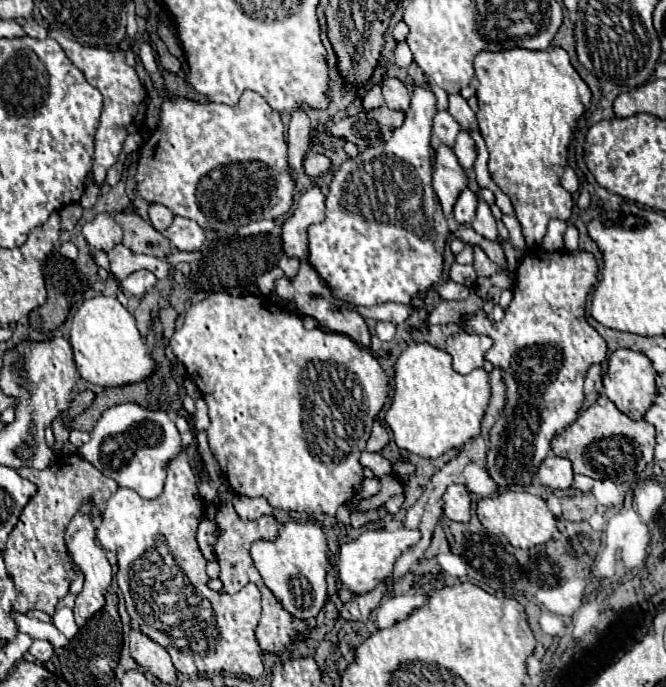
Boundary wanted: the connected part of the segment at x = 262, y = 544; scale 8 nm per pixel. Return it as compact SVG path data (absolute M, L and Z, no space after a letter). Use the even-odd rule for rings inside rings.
M289 521L281 527L275 541L257 541L251 547L251 557L263 577L263 583L277 597L285 611L305 621L317 617L327 601L327 541L319 525Z

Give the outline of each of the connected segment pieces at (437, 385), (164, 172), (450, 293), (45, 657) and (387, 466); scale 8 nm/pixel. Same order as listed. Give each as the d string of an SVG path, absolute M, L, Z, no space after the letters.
M417 343L407 347L395 363L395 397L385 421L401 449L419 457L437 459L479 435L489 397L489 375L483 367L461 375L451 367L451 355L447 351L429 343Z
M143 43L139 57L147 73L151 75L155 87L163 93L159 127L141 149L141 159L137 165L135 181L139 195L149 203L161 203L169 207L173 215L193 219L203 229L225 233L233 233L251 221L277 219L285 215L293 205L295 181L287 161L285 127L281 123L281 115L275 109L271 109L269 103L255 91L245 91L237 105L169 99L163 89L163 79L157 71L151 45Z
M445 281L437 287L437 293L443 297L443 299L467 299L469 297L469 289L465 285L459 285L459 283L453 283L453 281Z
M35 639L33 645L31 645L31 649L29 649L29 653L31 653L37 661L47 663L47 661L51 659L51 655L53 655L53 647L51 647L49 641L39 641L39 639Z
M363 451L361 455L361 465L363 467L369 467L375 477L383 477L383 475L389 475L393 473L393 463L389 459L385 459L381 453L369 453L369 451Z

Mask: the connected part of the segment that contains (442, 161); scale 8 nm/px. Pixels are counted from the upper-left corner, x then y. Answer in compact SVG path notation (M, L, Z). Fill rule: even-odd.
M439 145L435 155L435 169L433 169L433 189L449 221L453 219L453 205L465 187L467 187L467 177L461 165L457 163L457 157L449 147Z

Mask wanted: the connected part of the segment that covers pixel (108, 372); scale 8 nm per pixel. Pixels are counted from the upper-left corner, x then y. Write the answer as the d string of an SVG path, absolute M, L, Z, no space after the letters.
M97 295L79 307L71 325L71 347L79 375L101 387L133 385L151 377L157 369L135 317L115 297Z

